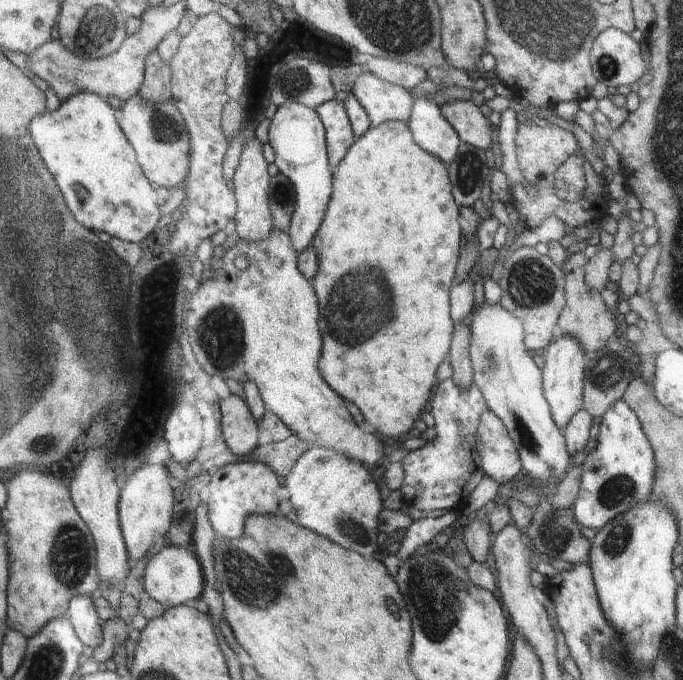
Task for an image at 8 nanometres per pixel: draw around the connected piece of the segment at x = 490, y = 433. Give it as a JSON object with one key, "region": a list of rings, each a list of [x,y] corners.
{"region":[[[492,412],[482,414],[478,428],[478,451],[483,471],[499,485],[516,478],[523,462],[501,418]]]}

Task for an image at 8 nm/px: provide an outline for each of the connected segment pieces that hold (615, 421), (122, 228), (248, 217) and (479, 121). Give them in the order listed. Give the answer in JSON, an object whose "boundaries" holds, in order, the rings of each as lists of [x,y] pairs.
{"boundaries":[[[[623,400],[604,412],[597,442],[596,449],[582,464],[582,483],[569,511],[580,526],[599,531],[614,517],[637,504],[646,503],[653,496],[656,463],[654,448],[640,418]]],[[[84,91],[70,97],[59,109],[36,117],[32,134],[52,166],[67,203],[85,227],[133,243],[144,242],[156,230],[160,218],[156,188],[144,174],[143,163],[124,132],[119,111],[102,95]]],[[[250,138],[243,146],[239,165],[232,180],[236,198],[239,199],[239,214],[236,217],[236,232],[242,241],[257,243],[272,234],[272,214],[268,200],[268,164],[264,160],[264,148],[258,138]]],[[[451,100],[440,107],[465,143],[486,150],[492,146],[492,132],[480,108],[470,101]]]]}

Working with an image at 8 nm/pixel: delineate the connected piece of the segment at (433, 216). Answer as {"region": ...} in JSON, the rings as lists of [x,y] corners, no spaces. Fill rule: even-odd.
{"region":[[[402,121],[383,122],[382,125],[371,127],[362,137],[355,139],[354,144],[347,150],[346,156],[334,168],[333,186],[336,188],[336,192],[332,193],[330,204],[328,204],[328,218],[324,218],[319,232],[315,234],[315,238],[311,242],[318,259],[318,270],[311,282],[314,284],[316,294],[320,294],[320,306],[324,306],[324,318],[326,318],[324,320],[324,358],[320,358],[320,374],[321,376],[324,374],[324,382],[328,382],[328,386],[332,386],[332,390],[336,390],[336,394],[340,394],[342,398],[348,398],[348,402],[356,404],[358,410],[364,414],[366,422],[370,422],[384,436],[388,436],[388,438],[413,436],[417,434],[416,422],[420,422],[420,419],[424,418],[424,410],[428,410],[428,402],[432,402],[436,387],[440,384],[438,368],[444,360],[451,357],[452,337],[455,334],[457,322],[452,320],[452,314],[450,314],[452,304],[448,302],[448,292],[452,290],[452,286],[457,285],[458,260],[460,260],[460,255],[465,254],[464,206],[460,206],[455,199],[455,186],[451,182],[451,166],[425,151],[415,141],[410,127]],[[368,268],[384,272],[386,280],[378,272],[350,274],[350,272],[360,272],[360,270],[368,270]]]}

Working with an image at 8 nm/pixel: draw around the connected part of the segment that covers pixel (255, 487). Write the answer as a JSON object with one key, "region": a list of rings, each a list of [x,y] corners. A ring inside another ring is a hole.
{"region":[[[242,459],[241,461],[231,462],[222,466],[211,476],[209,483],[209,499],[208,506],[208,520],[212,524],[215,532],[220,536],[228,538],[238,538],[244,532],[246,518],[251,514],[274,514],[278,512],[278,496],[276,492],[280,490],[280,482],[276,478],[276,474],[266,463],[260,461],[251,461],[250,459]]]}

